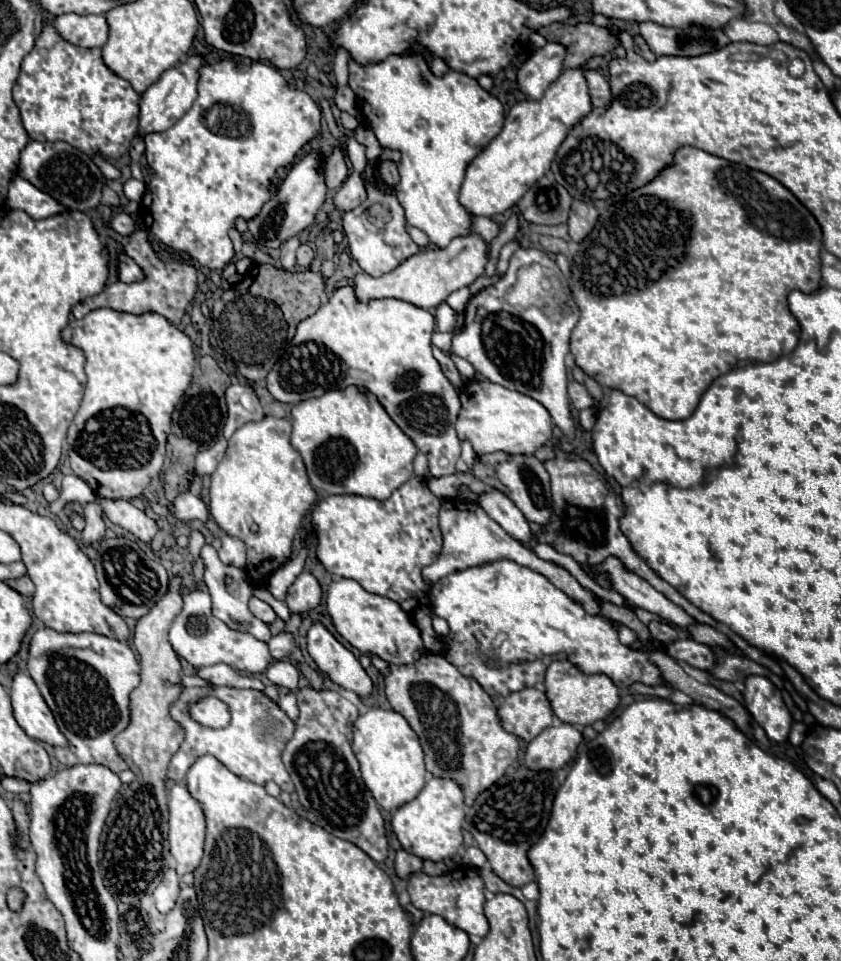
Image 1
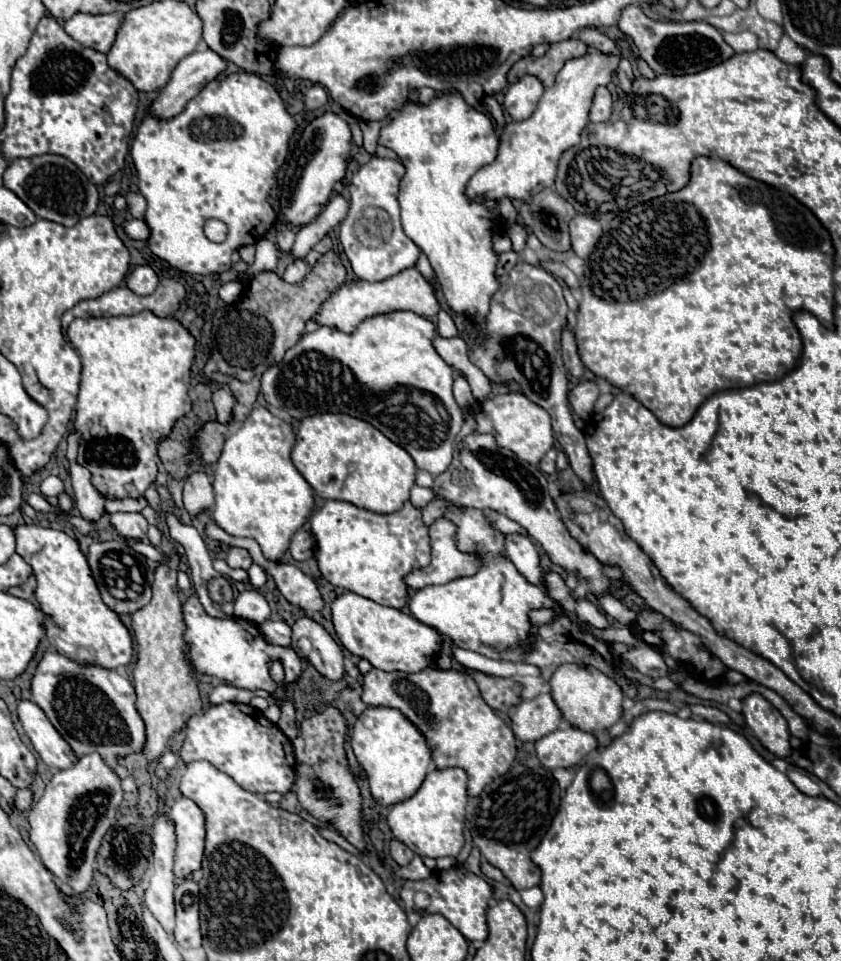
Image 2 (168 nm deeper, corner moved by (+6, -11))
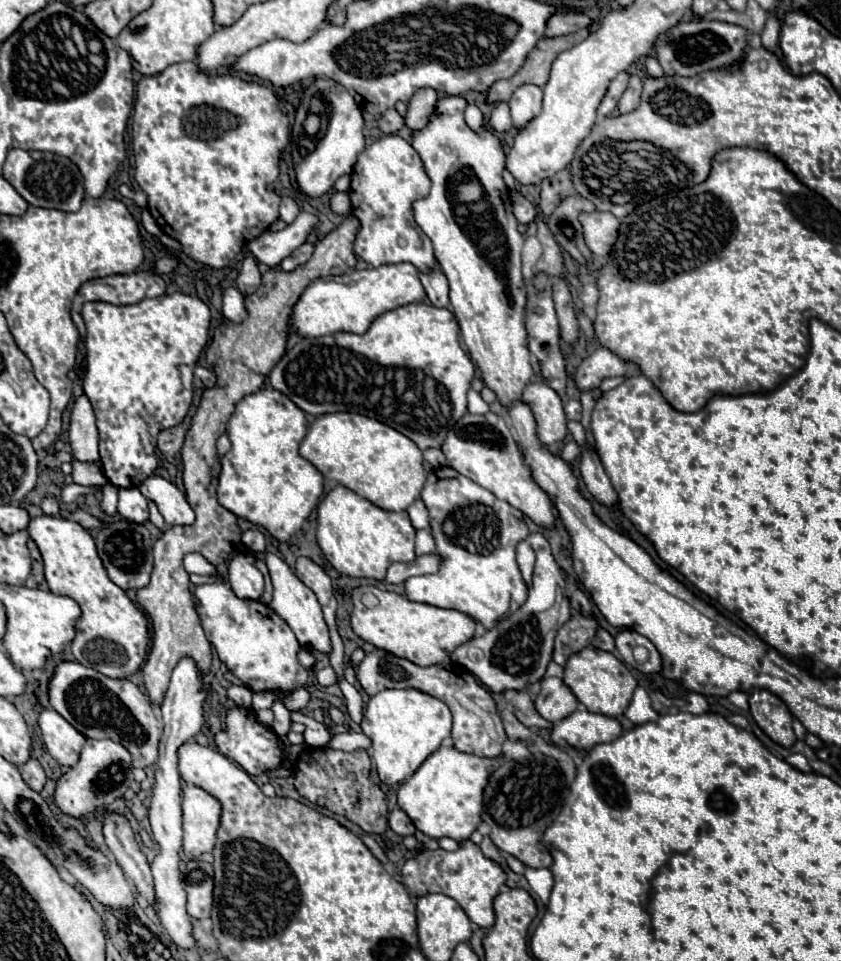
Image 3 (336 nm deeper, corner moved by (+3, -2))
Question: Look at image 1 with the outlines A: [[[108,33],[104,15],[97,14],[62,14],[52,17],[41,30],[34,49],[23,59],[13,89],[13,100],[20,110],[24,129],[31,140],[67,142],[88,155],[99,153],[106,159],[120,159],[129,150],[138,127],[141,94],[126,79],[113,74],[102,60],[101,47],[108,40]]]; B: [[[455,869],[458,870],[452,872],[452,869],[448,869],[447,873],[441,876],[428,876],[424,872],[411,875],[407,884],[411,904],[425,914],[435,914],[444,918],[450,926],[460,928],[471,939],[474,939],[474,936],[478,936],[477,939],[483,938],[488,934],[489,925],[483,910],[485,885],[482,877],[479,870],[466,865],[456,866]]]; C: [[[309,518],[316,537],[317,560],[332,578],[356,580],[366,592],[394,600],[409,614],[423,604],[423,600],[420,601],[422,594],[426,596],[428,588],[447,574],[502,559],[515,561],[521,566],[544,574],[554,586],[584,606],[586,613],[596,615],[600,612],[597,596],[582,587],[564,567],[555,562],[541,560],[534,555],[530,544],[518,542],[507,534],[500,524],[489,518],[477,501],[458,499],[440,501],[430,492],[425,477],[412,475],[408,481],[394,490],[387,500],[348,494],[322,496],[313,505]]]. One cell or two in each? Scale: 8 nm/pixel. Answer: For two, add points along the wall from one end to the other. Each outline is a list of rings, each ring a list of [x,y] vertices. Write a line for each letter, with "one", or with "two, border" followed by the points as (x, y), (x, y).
A: two, border (51, 21), (56, 32), (66, 41), (82, 47), (100, 47)
B: one
C: two, border (441, 501), (438, 510), (441, 549), (435, 561), (421, 570), (421, 576), (428, 587)

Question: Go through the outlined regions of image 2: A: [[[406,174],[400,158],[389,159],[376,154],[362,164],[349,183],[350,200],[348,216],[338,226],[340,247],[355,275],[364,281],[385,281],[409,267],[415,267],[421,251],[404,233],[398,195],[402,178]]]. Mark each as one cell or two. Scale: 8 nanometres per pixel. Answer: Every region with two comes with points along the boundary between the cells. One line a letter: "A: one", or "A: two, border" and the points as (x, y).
A: one

